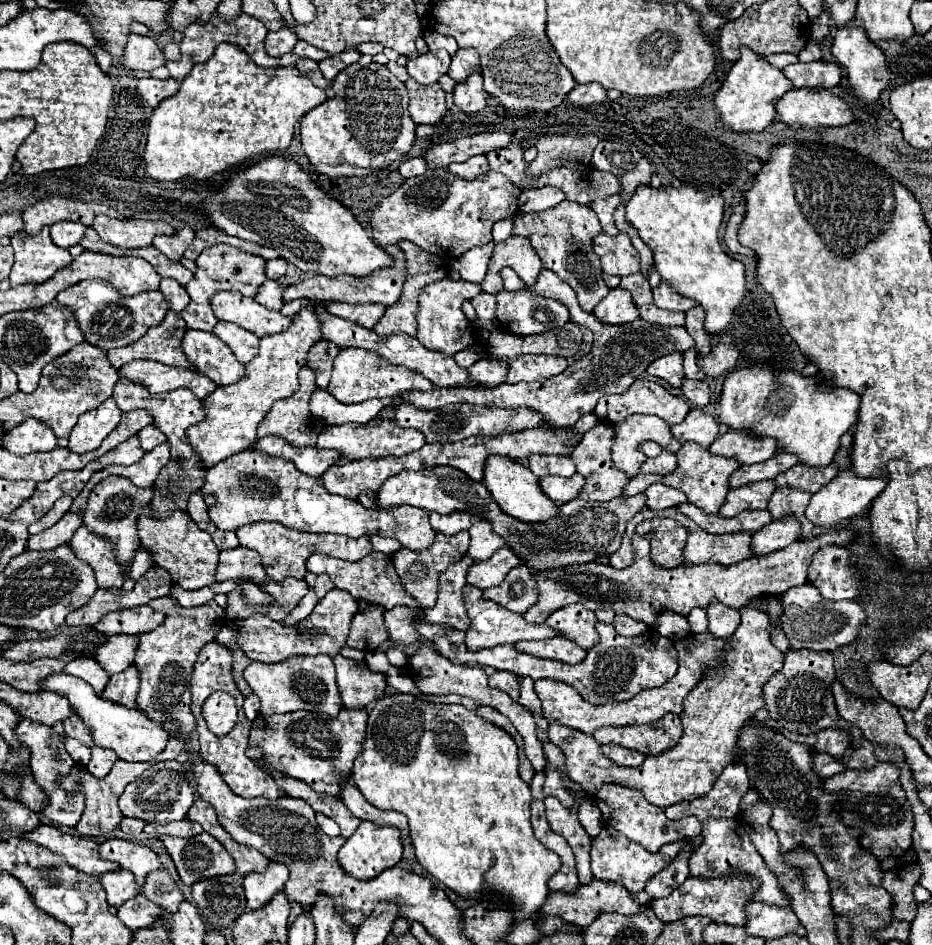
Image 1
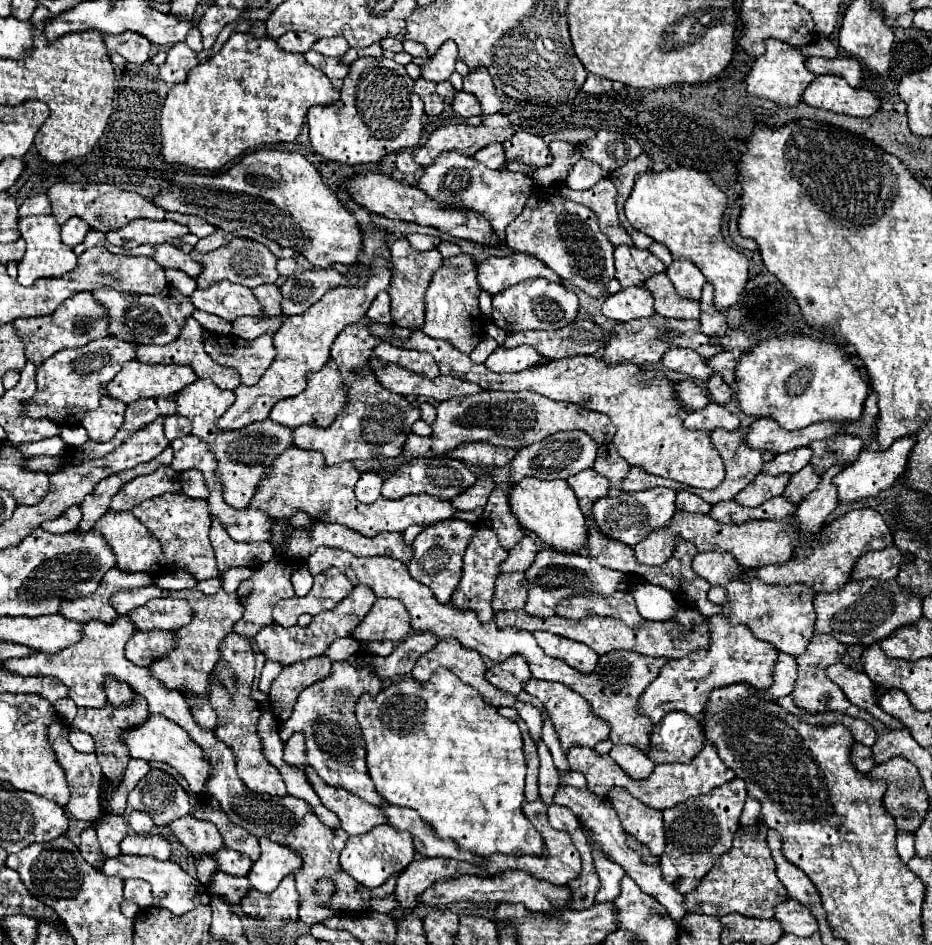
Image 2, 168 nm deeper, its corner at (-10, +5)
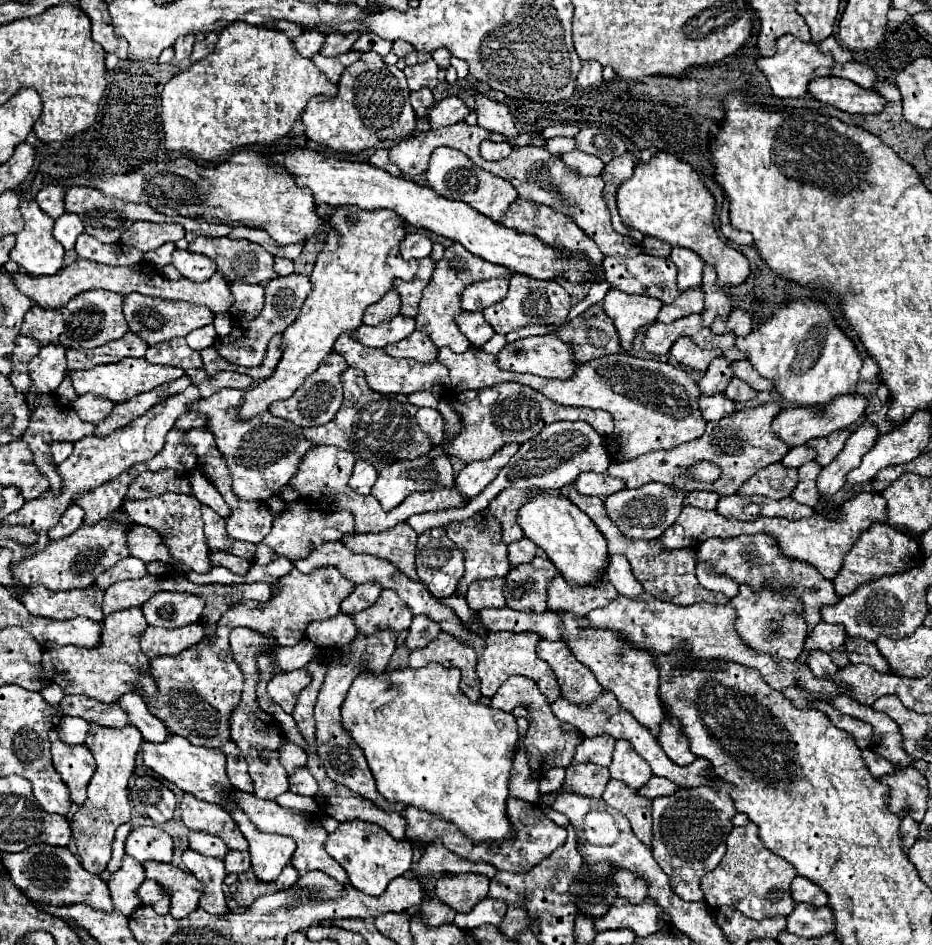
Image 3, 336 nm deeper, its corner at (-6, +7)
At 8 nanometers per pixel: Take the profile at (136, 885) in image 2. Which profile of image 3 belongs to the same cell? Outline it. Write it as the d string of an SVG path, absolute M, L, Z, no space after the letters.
M146 879L136 893L144 905L152 905L160 915L168 913L168 895L164 893L164 889L160 889L160 885L156 885L156 881Z

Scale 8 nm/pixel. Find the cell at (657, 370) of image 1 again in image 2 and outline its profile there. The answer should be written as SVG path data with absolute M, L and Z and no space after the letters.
M676 347L676 349L670 349L664 359L662 359L664 367L666 369L672 369L676 373L682 373L682 375L688 375L690 379L694 381L700 381L700 383L706 383L710 377L712 377L712 369L706 365L706 359L700 357L696 351L692 349L686 349L686 347Z

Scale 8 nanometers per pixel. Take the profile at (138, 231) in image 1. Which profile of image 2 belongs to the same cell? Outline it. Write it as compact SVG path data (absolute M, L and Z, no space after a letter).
M136 219L122 229L110 231L106 235L106 239L112 245L132 249L132 247L144 245L144 243L152 243L152 245L172 243L176 237L184 237L186 233L188 233L186 225L178 225L178 223L172 223L172 221Z

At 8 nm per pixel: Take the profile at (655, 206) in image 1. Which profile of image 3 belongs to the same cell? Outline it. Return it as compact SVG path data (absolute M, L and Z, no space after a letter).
M658 153L654 155L648 163L640 163L636 169L634 169L634 175L632 179L628 179L616 193L616 201L618 201L618 211L620 211L620 217L624 221L624 225L628 229L636 229L644 235L650 235L650 237L656 237L660 241L666 241L668 245L680 245L680 247L686 247L690 251L694 251L696 255L702 257L704 263L716 267L716 285L718 287L736 287L740 283L746 281L748 273L750 273L750 265L748 265L748 259L728 247L718 235L716 235L716 229L714 229L714 197L712 193L706 189L706 185L700 181L698 173L684 161L676 159L674 155L670 153Z

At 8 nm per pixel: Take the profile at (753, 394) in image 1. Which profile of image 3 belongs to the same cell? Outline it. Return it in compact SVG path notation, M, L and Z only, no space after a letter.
M810 299L778 309L748 337L736 337L736 347L746 353L746 359L764 379L774 383L772 391L780 401L808 407L816 415L824 415L824 407L834 397L854 391L862 367L854 343L840 331L830 311Z

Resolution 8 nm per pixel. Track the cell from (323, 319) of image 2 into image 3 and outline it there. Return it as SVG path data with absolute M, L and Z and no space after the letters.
M344 205L330 215L330 227L332 231L328 233L324 249L310 275L312 293L304 301L296 321L282 333L286 347L274 375L244 391L244 403L238 409L238 417L242 421L266 411L270 403L278 399L288 399L304 383L304 379L318 369L322 359L334 349L336 339L362 323L366 307L376 303L376 299L392 287L396 277L412 281L416 275L416 259L412 259L410 265L398 251L406 233L404 221L396 213L386 209L364 211Z

